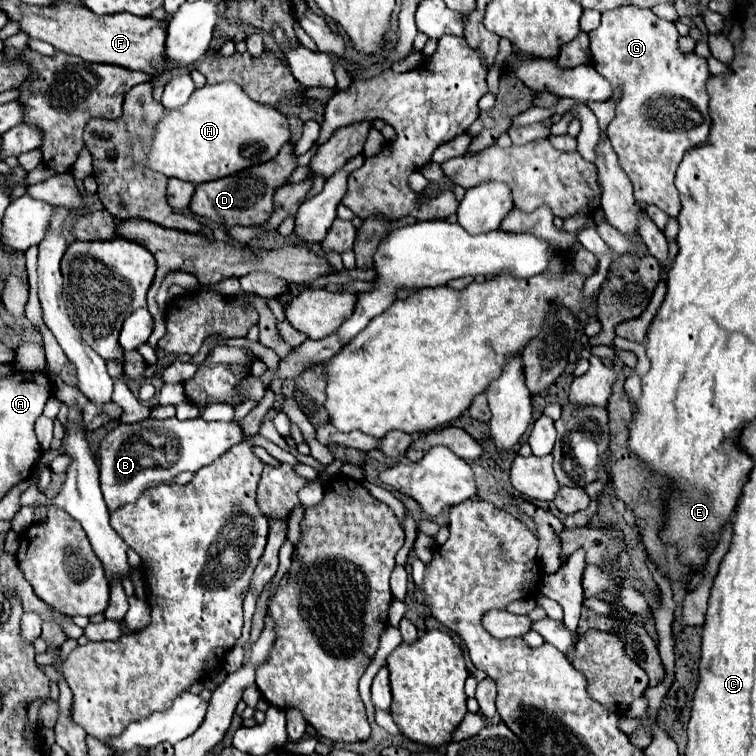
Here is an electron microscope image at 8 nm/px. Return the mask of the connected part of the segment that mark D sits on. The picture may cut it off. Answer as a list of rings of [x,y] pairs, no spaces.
[[[285,144],[281,148],[279,156],[267,164],[259,164],[259,166],[253,166],[239,174],[219,178],[213,182],[197,184],[189,210],[197,216],[209,218],[211,222],[217,222],[223,226],[259,226],[259,224],[263,224],[273,212],[273,192],[279,186],[283,186],[285,178],[297,168],[295,160],[291,156],[291,150],[293,150],[293,146]]]

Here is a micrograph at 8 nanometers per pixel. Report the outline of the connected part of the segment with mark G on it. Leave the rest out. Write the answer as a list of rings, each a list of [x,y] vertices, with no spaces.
[[[623,6],[619,10],[603,12],[601,26],[589,32],[589,40],[591,40],[589,48],[591,48],[593,68],[605,80],[609,80],[613,94],[617,94],[619,88],[623,88],[617,100],[615,118],[607,128],[607,136],[617,154],[619,166],[625,170],[625,174],[629,176],[635,188],[635,198],[643,206],[655,204],[665,214],[677,216],[681,210],[681,202],[679,202],[679,192],[673,184],[675,170],[683,154],[691,146],[703,144],[707,140],[711,128],[711,118],[707,110],[709,96],[705,92],[705,82],[709,78],[707,62],[695,52],[685,54],[679,50],[679,32],[673,22],[657,18],[651,10],[635,8],[635,6]]]

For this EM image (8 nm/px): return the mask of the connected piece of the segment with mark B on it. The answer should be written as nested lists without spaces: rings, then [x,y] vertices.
[[[201,416],[193,420],[143,420],[137,424],[117,424],[103,440],[101,440],[101,490],[107,502],[109,512],[115,508],[135,502],[137,496],[151,482],[167,482],[175,478],[179,472],[197,472],[199,468],[221,458],[229,446],[245,440],[251,446],[261,446],[280,462],[291,465],[299,461],[289,452],[260,435],[243,438],[237,422],[207,422]]]

